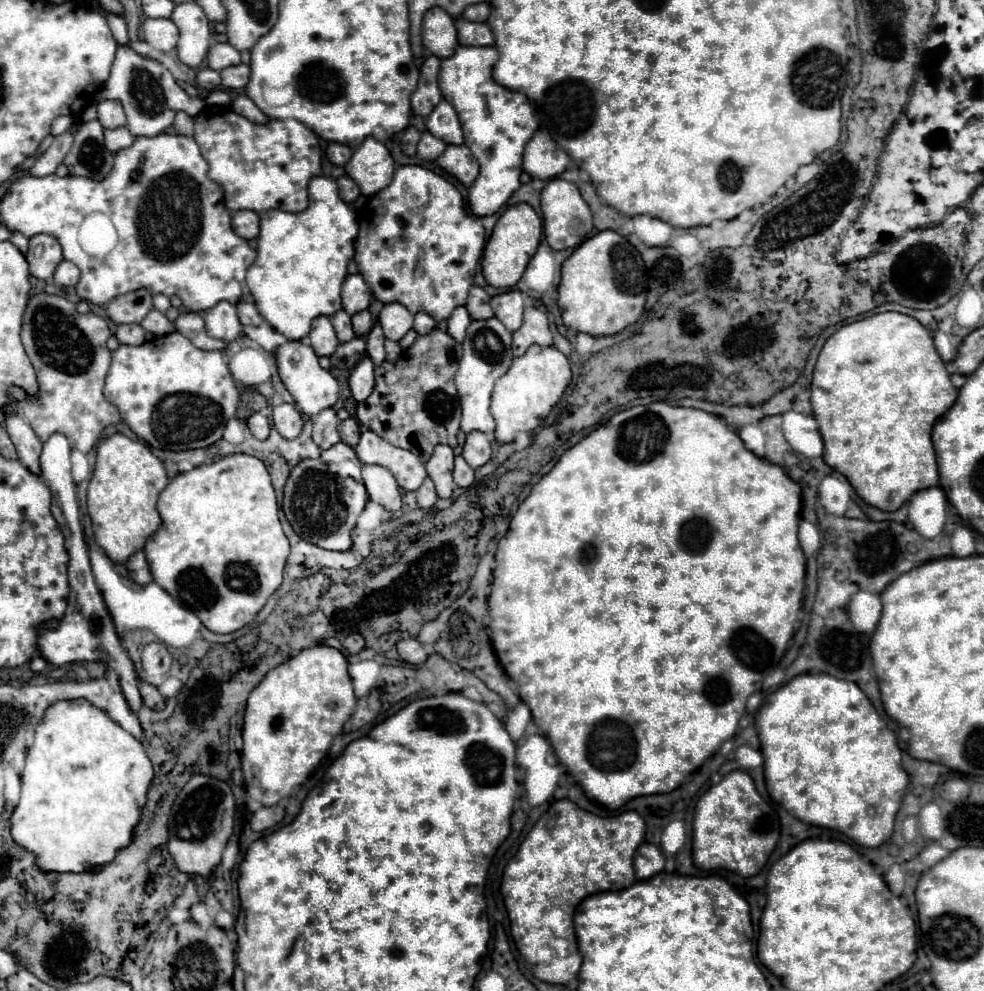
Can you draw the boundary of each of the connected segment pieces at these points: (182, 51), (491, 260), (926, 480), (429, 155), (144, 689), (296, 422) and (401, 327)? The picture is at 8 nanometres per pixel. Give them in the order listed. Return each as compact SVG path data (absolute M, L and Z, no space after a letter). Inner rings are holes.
M196 2L178 4L172 12L172 22L180 30L180 40L176 46L178 58L192 68L200 66L212 42L210 22L204 10Z
M516 204L506 208L506 212L500 216L500 220L494 226L494 232L486 244L484 258L482 258L482 272L490 286L496 288L510 288L514 286L522 272L528 266L528 260L534 256L538 244L542 238L542 220L534 212L530 204Z
M882 312L846 324L826 340L812 380L810 402L824 440L824 462L844 474L864 502L894 512L914 492L938 486L930 432L957 396L958 390L952 386L950 374L934 348L932 334L916 318L900 312Z
M424 132L420 142L418 142L418 154L416 156L420 160L436 160L444 150L446 150L446 144L442 140L432 136L430 132Z
M142 682L140 684L140 694L142 694L142 700L144 700L146 706L150 706L152 710L164 710L166 700L162 698L162 694L158 692L156 686L152 686L148 682Z
M294 404L276 406L274 412L272 412L272 420L274 420L276 430L288 440L296 438L302 432L302 426L304 426L304 420L302 420L302 416L300 416L300 412Z
M386 304L378 316L378 322L388 340L398 342L414 324L414 316L402 304Z

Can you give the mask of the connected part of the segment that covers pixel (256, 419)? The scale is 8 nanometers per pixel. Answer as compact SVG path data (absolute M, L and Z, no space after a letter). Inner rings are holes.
M254 412L246 422L248 422L250 432L252 432L258 440L266 440L266 438L268 438L270 426L268 426L268 418L264 416L264 412Z

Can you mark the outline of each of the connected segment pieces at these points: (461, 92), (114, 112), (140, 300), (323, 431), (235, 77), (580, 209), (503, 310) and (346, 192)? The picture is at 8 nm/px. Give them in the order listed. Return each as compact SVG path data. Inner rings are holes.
M458 46L450 58L441 61L438 76L442 96L454 104L454 110L462 120L464 142L480 164L478 180L468 190L468 204L476 216L496 214L520 188L522 152L526 142L538 130L538 120L526 96L494 82L492 66L496 60L498 52L494 46Z
M104 100L104 102L100 102L98 104L98 122L106 130L126 126L126 116L124 116L122 104L118 104L116 100Z
M148 290L128 292L126 296L118 296L110 300L106 310L114 324L142 322L144 316L152 310L152 294Z
M326 408L320 414L312 416L312 440L316 442L316 446L320 446L322 450L328 450L330 446L334 446L340 440L336 426L338 426L338 420L332 408Z
M238 64L238 66L230 66L224 68L220 72L222 76L222 86L228 90L242 90L248 84L250 78L250 68L246 64Z
M552 178L542 190L542 216L544 216L544 236L552 250L576 248L586 240L592 230L592 212L584 202L580 190L562 178Z
M510 290L504 294L498 294L490 300L490 306L494 310L494 316L510 330L518 330L522 326L522 314L524 314L524 294L518 290Z
M348 176L336 178L336 184L338 184L338 192L340 192L342 200L346 200L346 204L352 204L360 196L360 188Z

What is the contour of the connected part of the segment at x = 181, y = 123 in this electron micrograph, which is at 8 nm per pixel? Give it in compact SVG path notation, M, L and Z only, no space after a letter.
M178 112L176 120L174 120L174 128L176 128L178 134L182 134L182 136L192 136L192 124L194 124L194 120L192 120L188 114Z

